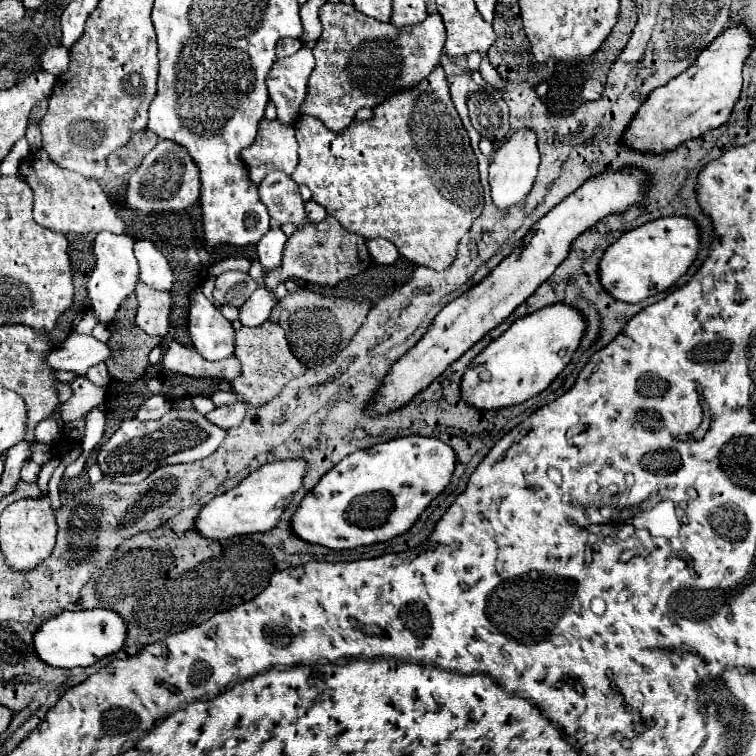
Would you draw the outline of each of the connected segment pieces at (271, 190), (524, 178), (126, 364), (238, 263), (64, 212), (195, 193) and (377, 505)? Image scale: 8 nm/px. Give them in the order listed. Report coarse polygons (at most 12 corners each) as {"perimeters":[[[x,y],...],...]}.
{"perimeters":[[[268,174],[258,194],[276,222],[308,222],[298,184]],[[518,130],[494,152],[490,192],[508,210],[532,190],[536,136]],[[136,296],[106,326],[110,378],[134,382],[162,342],[134,322]],[[224,258],[208,268],[210,276],[228,270],[248,272],[246,258]],[[24,160],[34,220],[54,232],[124,232],[100,184]],[[158,140],[132,174],[126,206],[186,210],[200,170],[184,146]],[[408,436],[338,462],[292,530],[332,550],[404,534],[456,452]]]}

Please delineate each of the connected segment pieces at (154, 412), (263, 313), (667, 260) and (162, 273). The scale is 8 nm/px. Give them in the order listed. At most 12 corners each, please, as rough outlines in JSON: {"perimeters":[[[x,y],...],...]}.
{"perimeters":[[[152,396],[140,406],[136,418],[160,420],[170,404]],[[256,288],[240,306],[244,326],[260,326],[276,306],[274,292]],[[690,216],[646,222],[602,256],[622,302],[668,290],[700,250]],[[138,240],[134,254],[142,282],[170,292],[174,276],[164,254],[150,240]]]}

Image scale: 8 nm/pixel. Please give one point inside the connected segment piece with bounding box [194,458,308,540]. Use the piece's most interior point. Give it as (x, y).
(255, 505)

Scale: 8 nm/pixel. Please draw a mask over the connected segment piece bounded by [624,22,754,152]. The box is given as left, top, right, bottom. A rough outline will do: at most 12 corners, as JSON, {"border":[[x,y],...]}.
{"border":[[728,26],[624,134],[666,152],[726,124],[754,36]]}

